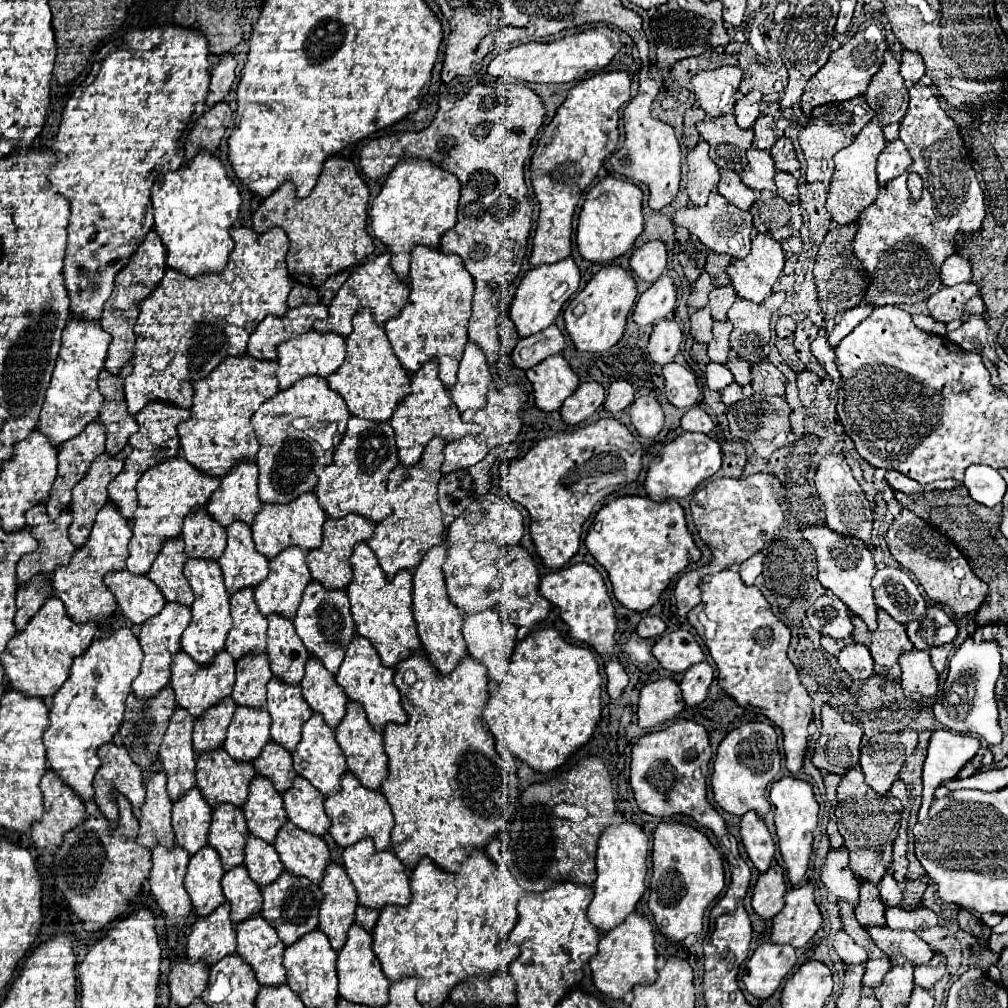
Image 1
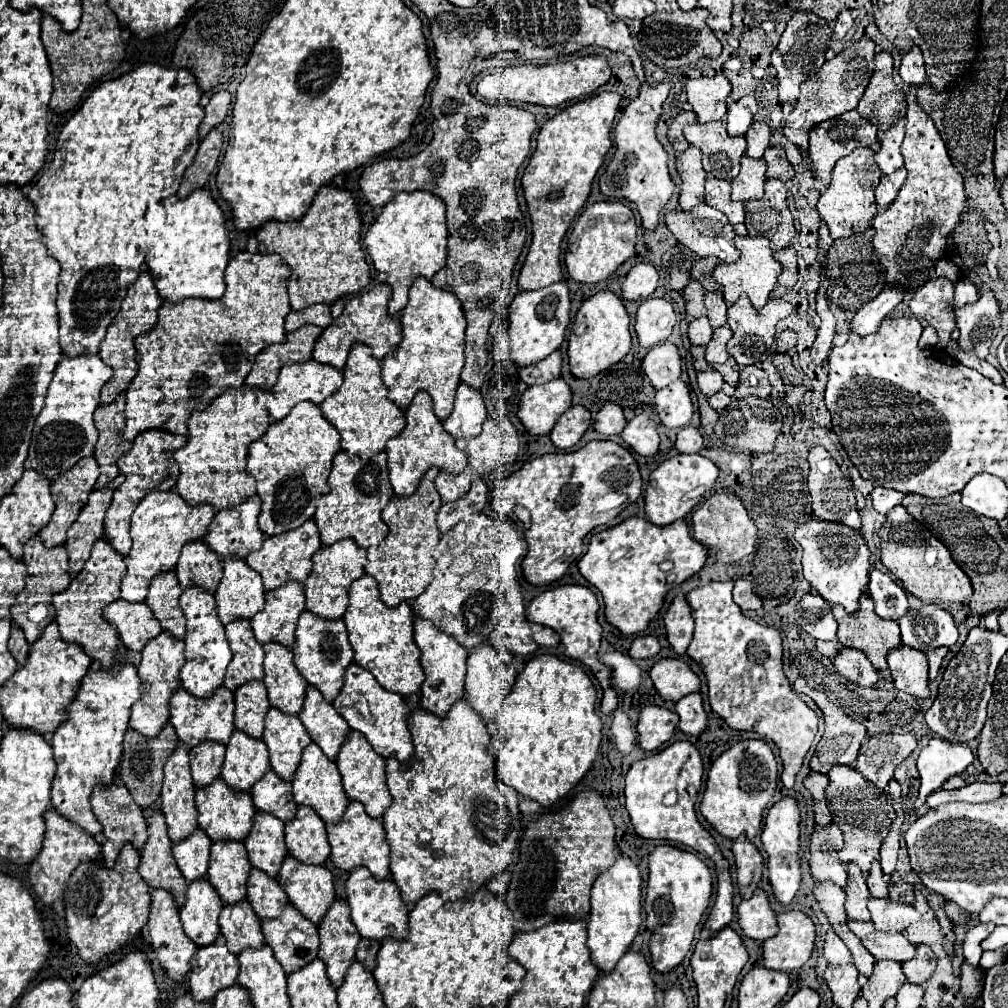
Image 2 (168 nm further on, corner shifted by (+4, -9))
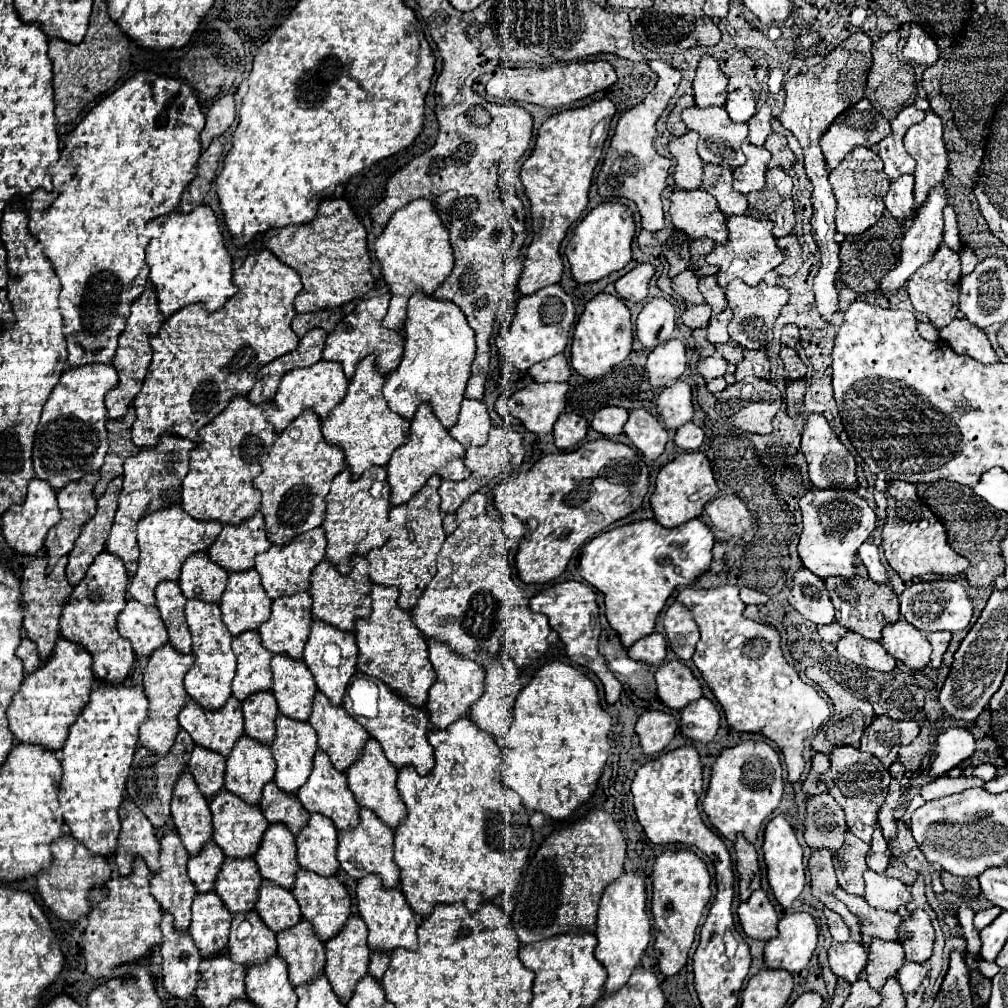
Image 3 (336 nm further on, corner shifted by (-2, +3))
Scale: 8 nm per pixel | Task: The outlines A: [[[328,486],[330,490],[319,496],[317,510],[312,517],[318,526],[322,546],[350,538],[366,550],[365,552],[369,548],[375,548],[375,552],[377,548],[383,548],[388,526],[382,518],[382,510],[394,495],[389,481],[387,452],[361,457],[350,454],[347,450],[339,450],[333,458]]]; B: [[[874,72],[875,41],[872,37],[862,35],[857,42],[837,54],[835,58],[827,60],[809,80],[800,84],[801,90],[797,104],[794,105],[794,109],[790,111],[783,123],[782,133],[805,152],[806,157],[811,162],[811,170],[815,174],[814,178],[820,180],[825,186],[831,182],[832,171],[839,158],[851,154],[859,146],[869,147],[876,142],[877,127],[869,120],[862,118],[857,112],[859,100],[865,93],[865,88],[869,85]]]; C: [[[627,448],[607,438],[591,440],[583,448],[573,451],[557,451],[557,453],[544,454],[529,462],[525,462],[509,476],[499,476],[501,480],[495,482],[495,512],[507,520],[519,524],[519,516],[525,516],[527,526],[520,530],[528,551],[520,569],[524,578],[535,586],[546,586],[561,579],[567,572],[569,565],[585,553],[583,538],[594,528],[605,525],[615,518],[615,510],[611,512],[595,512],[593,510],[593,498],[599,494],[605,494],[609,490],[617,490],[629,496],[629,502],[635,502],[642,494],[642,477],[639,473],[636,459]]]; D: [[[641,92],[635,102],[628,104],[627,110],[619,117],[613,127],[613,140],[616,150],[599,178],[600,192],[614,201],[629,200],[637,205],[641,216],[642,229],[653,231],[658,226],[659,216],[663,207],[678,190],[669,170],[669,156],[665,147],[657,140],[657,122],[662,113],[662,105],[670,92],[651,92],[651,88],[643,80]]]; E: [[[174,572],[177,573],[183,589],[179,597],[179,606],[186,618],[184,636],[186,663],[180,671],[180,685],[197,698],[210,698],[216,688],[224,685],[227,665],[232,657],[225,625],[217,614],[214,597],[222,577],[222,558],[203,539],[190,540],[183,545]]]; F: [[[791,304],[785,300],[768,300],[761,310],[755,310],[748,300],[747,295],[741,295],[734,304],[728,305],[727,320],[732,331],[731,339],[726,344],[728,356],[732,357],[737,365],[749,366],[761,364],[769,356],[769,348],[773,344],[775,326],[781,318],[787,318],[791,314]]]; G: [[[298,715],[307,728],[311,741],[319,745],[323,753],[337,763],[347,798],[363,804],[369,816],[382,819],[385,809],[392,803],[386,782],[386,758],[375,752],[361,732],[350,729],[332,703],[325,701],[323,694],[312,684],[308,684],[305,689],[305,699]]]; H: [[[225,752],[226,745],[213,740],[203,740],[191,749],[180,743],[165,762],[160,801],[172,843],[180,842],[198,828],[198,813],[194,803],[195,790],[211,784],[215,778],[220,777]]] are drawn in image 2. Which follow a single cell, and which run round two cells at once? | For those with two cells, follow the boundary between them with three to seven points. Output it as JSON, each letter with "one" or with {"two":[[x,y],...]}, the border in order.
{"A":"one","B":{"two":[[856,109],[844,111],[817,123],[807,134],[808,141],[805,151]]},"C":"one","D":"one","E":{"two":[[183,589],[189,584],[196,584],[207,588],[213,593]]},"F":"one","G":{"two":[[350,729],[339,745],[335,760]]},"H":{"two":[[188,749],[190,772],[196,787]]}}

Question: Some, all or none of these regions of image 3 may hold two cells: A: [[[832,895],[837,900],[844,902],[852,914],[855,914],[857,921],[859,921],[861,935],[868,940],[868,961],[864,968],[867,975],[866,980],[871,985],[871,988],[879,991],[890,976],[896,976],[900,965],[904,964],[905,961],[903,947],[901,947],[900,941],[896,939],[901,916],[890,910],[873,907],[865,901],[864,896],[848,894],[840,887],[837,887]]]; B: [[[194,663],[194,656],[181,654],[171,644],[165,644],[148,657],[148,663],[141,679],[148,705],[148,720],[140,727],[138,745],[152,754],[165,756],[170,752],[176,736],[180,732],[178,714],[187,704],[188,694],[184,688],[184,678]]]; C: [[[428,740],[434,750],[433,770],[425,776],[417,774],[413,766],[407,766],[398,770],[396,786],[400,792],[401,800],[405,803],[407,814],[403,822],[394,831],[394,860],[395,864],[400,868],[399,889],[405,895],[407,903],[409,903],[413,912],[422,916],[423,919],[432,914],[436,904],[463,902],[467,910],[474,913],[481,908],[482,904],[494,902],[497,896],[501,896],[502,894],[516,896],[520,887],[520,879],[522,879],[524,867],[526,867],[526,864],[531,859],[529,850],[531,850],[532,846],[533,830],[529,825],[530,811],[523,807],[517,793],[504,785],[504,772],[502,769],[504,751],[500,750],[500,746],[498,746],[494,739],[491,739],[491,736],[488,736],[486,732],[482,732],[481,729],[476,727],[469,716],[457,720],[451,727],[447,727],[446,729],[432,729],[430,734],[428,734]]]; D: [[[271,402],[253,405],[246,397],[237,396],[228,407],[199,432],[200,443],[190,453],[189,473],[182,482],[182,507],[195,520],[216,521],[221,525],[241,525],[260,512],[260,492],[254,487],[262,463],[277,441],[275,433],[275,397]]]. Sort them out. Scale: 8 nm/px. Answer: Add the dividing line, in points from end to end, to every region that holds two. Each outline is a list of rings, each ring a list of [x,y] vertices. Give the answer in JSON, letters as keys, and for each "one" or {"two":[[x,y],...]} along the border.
{"A":{"two":[[895,939],[888,940],[872,937],[868,940]]},"B":"one","C":"one","D":"one"}

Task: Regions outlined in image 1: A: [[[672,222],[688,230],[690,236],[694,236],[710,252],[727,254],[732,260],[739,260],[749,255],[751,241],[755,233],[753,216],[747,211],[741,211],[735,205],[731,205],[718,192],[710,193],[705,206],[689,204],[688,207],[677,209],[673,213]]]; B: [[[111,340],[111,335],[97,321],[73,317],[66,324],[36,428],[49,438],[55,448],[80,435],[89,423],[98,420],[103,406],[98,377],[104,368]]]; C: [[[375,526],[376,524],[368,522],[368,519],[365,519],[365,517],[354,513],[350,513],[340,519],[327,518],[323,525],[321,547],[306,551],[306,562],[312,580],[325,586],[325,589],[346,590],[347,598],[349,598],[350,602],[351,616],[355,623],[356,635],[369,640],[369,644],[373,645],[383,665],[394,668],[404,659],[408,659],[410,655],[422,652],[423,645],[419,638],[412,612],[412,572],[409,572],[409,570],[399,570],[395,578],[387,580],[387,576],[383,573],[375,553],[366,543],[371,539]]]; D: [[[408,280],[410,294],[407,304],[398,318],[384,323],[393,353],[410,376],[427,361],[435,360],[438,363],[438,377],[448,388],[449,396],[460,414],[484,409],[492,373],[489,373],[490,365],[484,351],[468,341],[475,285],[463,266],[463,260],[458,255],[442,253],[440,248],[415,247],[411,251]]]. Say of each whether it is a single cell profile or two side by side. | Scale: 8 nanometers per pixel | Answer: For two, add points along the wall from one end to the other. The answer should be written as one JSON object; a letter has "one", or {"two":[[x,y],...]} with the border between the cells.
{"A":"one","B":"one","C":{"two":[[365,542],[357,542],[350,555],[352,578],[346,590]]},"D":{"two":[[468,341],[464,346],[462,357],[458,364],[456,382],[448,388]]}}

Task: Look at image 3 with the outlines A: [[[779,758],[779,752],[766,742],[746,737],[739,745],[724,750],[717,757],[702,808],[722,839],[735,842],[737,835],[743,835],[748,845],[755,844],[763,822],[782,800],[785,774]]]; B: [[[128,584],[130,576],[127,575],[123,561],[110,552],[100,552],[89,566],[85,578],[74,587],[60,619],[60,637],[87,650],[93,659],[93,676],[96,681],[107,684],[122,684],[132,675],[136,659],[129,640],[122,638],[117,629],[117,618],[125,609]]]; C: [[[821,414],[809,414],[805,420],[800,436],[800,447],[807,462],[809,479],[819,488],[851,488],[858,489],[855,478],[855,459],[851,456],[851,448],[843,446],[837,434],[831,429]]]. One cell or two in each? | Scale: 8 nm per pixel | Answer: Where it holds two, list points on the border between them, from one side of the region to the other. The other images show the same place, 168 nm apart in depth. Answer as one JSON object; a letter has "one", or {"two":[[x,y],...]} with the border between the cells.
{"A":"one","B":"one","C":"one"}

